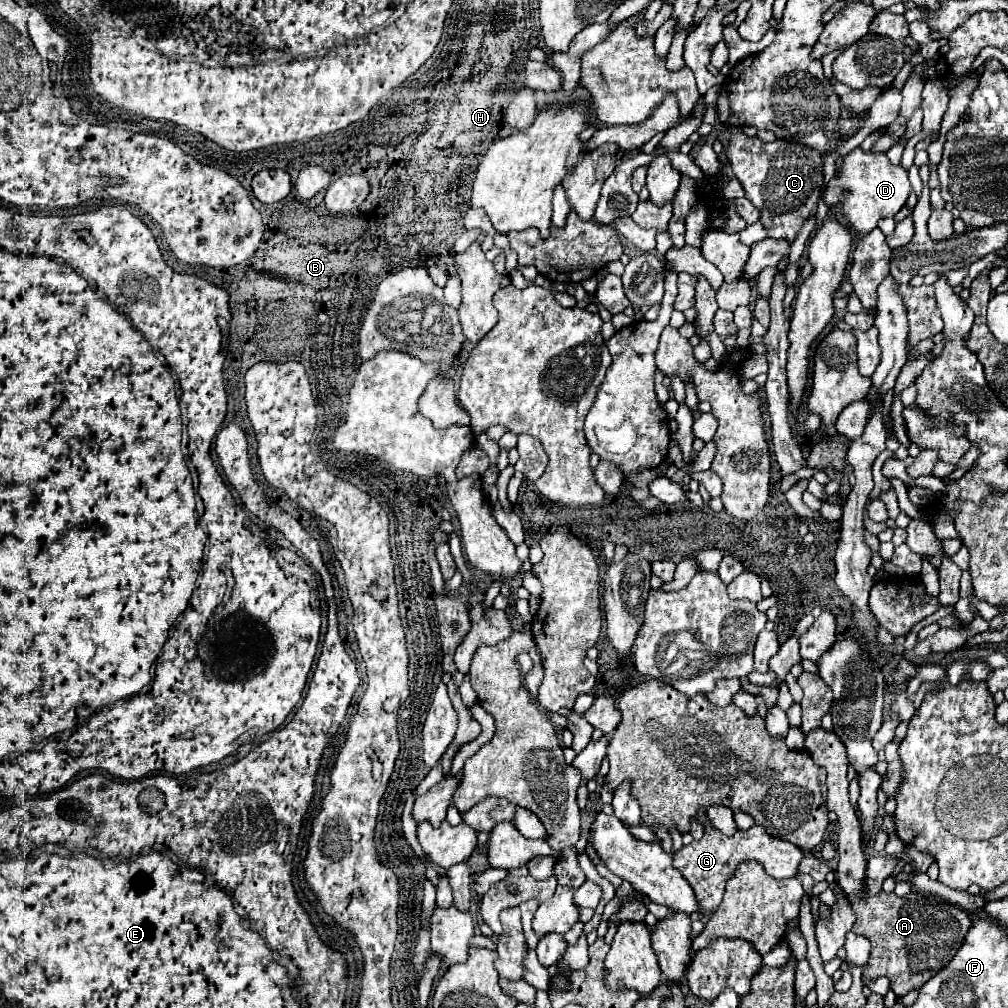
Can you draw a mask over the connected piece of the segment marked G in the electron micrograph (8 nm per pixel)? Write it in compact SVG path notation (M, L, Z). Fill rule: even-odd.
M698 811L698 819L704 825L704 837L700 841L692 841L690 845L684 845L680 851L676 851L672 863L694 889L698 903L702 903L702 911L698 911L700 917L708 917L716 911L716 907L720 905L722 895L724 895L726 879L730 879L730 875L736 871L738 863L758 861L764 867L764 871L774 879L792 879L798 875L804 853L794 843L786 843L782 839L770 837L758 825L750 827L748 831L738 831L736 835L728 837L710 823L710 819L704 811Z

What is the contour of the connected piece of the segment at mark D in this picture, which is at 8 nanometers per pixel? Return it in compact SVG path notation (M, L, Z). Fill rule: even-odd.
M856 147L844 157L840 177L826 185L824 199L828 205L838 205L856 231L868 233L882 217L894 217L904 207L910 193L908 171L902 165L892 165L884 151L864 151Z

